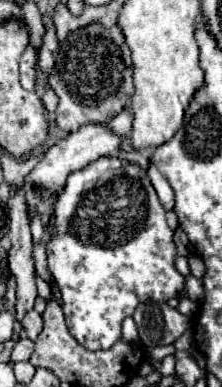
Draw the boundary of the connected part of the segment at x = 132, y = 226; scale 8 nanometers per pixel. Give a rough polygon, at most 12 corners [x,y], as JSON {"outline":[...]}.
{"outline":[[102,156],[46,222],[66,326],[110,350],[184,294],[146,170]]}

